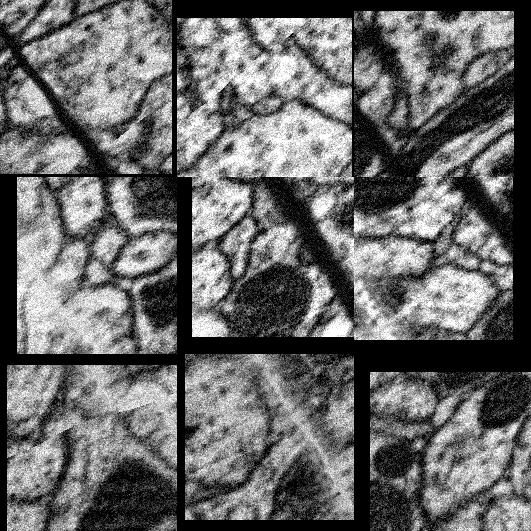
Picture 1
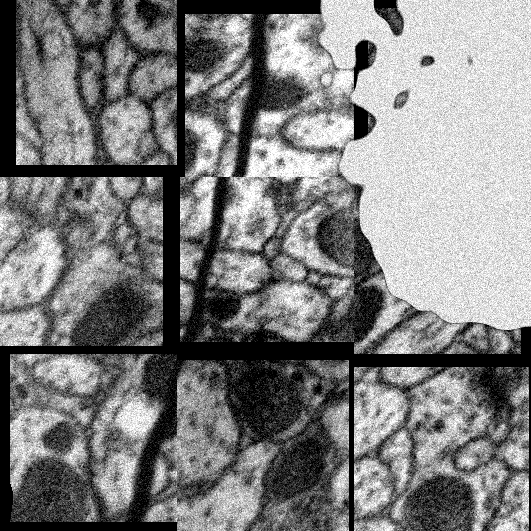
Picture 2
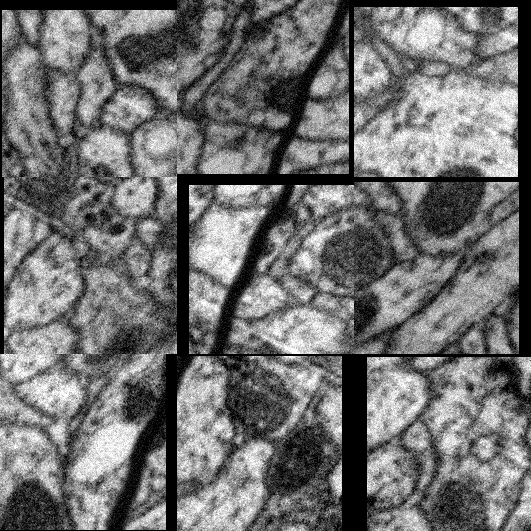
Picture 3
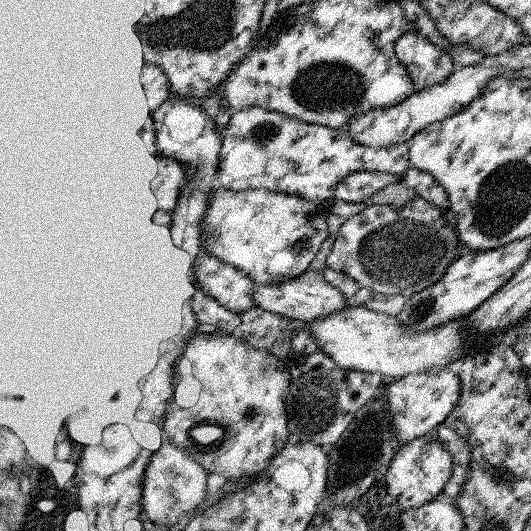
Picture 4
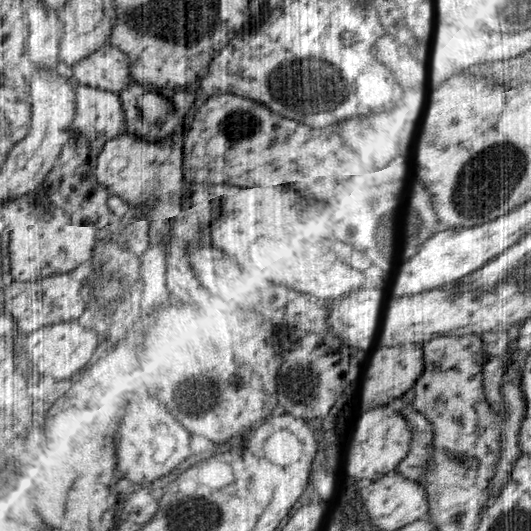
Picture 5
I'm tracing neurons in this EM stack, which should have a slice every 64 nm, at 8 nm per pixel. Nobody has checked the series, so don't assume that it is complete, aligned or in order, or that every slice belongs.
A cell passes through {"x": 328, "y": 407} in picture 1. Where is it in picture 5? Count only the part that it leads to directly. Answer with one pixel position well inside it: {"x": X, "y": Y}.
{"x": 384, "y": 375}

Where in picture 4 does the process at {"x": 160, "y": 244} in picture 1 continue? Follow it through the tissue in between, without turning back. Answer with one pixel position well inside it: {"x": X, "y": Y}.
{"x": 150, "y": 88}

